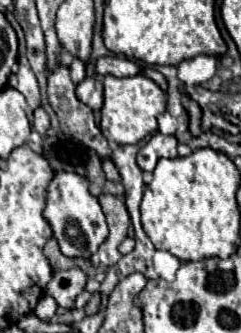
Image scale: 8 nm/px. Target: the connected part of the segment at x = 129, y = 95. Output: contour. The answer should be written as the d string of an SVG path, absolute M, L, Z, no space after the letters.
M105 75L105 101L101 107L101 131L109 141L115 143L139 143L149 133L157 131L157 117L167 109L167 95L165 91L145 75L133 77L115 77Z

